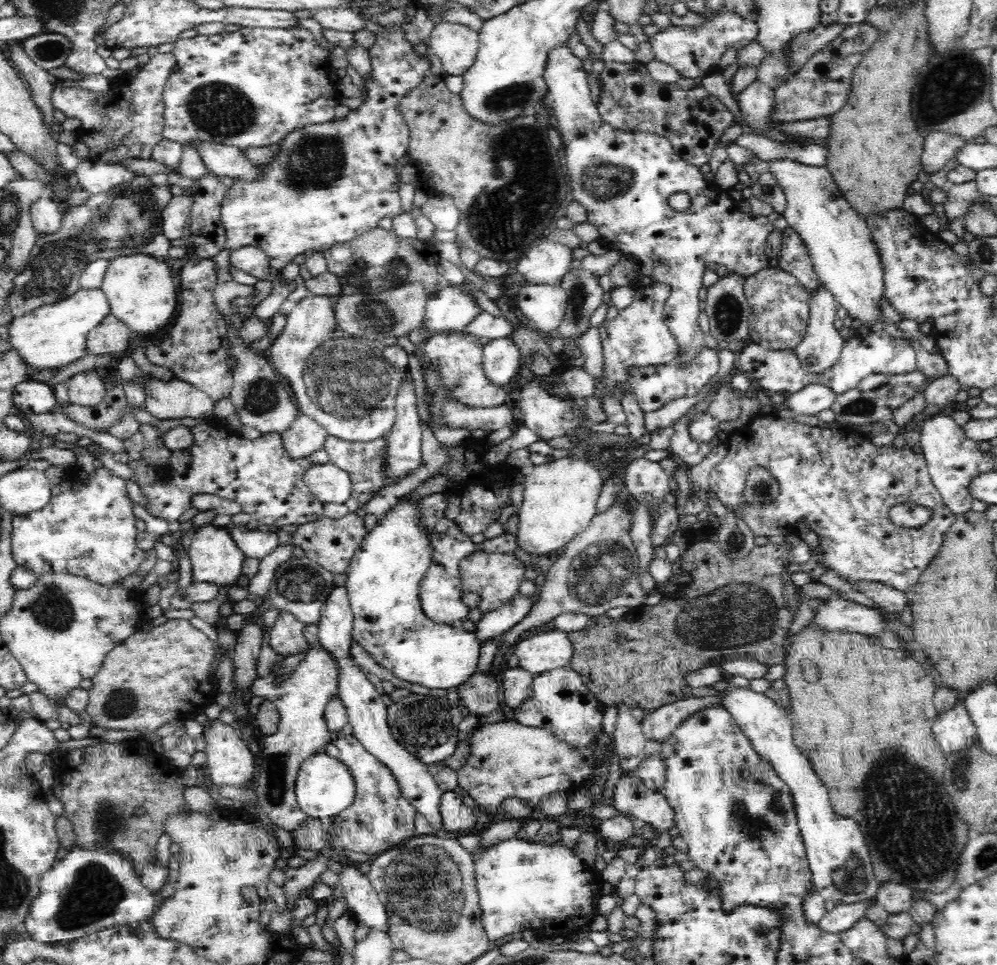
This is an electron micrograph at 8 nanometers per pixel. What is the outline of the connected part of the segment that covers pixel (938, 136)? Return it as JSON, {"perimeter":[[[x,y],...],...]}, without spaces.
{"perimeter":[[[923,132],[925,146],[921,157],[922,171],[926,174],[938,172],[948,160],[954,158],[957,151],[970,144],[962,136],[948,132]]]}

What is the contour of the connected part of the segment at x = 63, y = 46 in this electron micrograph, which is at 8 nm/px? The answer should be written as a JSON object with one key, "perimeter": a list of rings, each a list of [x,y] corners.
{"perimeter":[[[44,32],[23,40],[23,49],[43,70],[50,71],[64,65],[71,53],[71,40],[58,33]]]}

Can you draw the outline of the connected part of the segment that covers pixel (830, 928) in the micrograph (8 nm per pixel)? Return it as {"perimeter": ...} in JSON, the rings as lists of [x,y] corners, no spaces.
{"perimeter":[[[866,902],[836,905],[819,920],[819,927],[826,933],[839,934],[853,927],[866,915]]]}

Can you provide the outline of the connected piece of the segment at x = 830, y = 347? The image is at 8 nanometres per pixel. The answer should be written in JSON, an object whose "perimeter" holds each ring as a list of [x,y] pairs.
{"perimeter":[[[820,284],[820,288],[816,288],[814,292],[810,293],[812,293],[812,297],[808,302],[810,316],[806,334],[796,345],[794,351],[796,351],[801,367],[806,369],[806,372],[818,373],[824,372],[824,370],[838,362],[845,341],[840,335],[840,327],[836,317],[838,302],[834,295],[823,284]]]}

